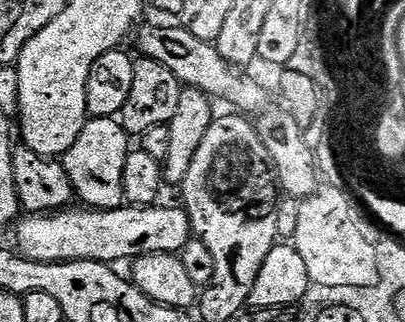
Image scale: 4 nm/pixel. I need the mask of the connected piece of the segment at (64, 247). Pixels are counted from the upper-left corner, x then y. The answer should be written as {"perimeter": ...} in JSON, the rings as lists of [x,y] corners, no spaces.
{"perimeter":[[[158,203],[148,207],[122,207],[120,209],[103,209],[94,211],[88,207],[72,211],[58,211],[52,215],[29,215],[16,226],[17,245],[20,256],[28,261],[117,261],[132,262],[138,257],[155,255],[156,253],[180,254],[185,244],[194,236],[193,225],[189,222],[189,214],[184,208],[164,209],[164,204]]]}

